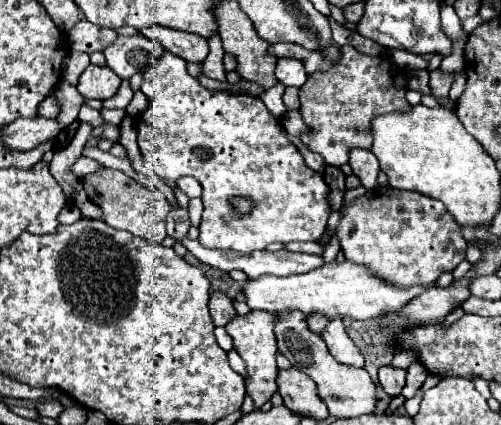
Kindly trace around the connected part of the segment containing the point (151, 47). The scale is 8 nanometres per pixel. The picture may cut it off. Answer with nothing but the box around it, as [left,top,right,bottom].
[103,36,163,78]

